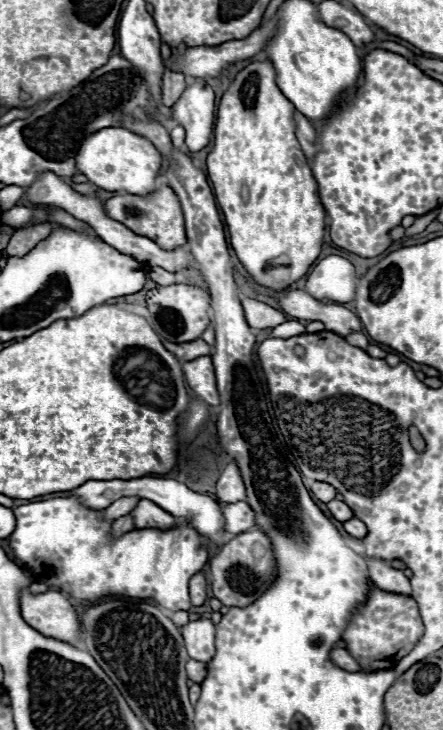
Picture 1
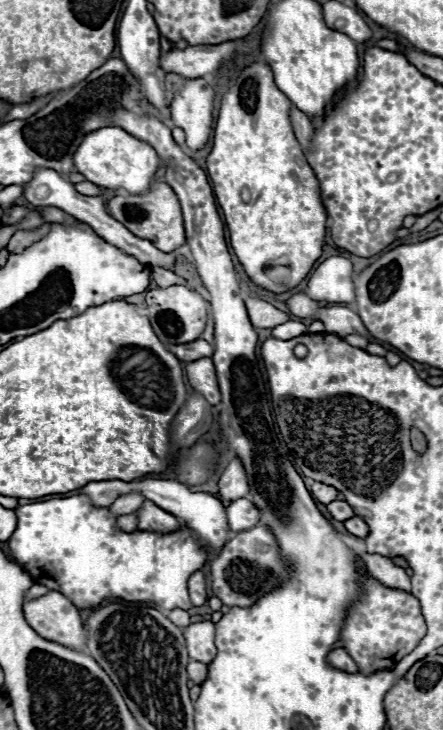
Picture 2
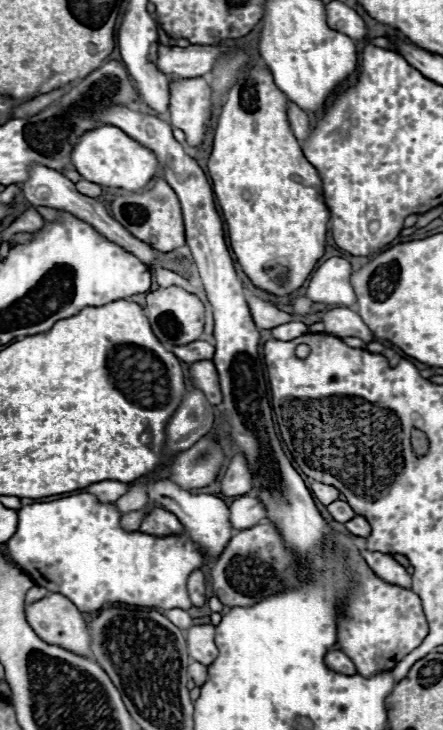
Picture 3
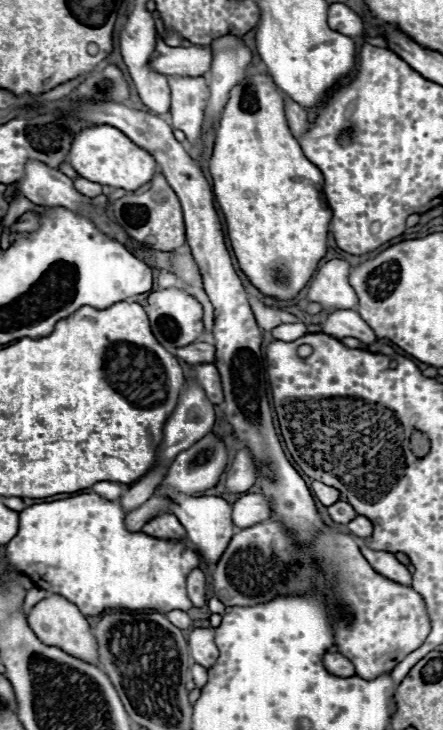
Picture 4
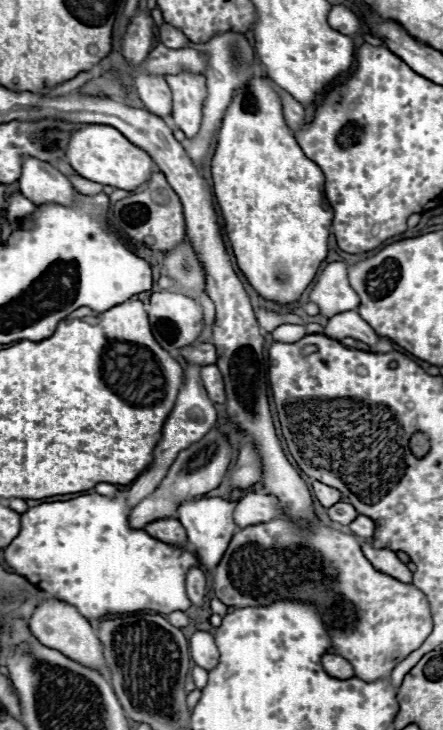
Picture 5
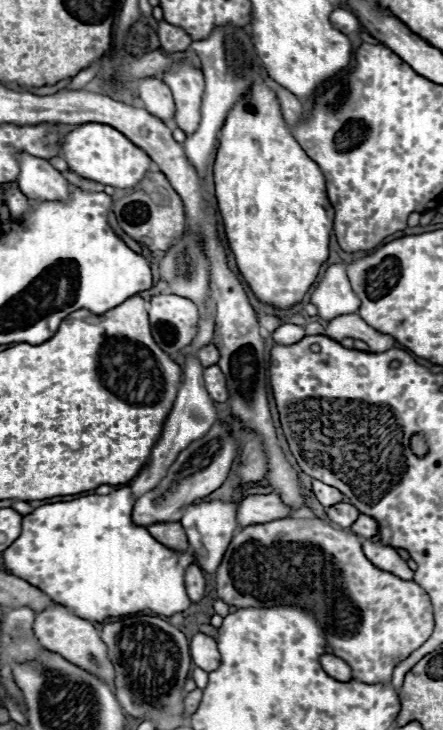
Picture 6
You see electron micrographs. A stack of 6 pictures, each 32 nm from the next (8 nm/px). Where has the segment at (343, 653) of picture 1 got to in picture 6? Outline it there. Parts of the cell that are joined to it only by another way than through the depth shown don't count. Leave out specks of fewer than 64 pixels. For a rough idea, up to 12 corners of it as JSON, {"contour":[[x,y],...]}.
{"contour":[[322,654],[320,664],[340,682],[352,678],[352,668],[334,654]]}

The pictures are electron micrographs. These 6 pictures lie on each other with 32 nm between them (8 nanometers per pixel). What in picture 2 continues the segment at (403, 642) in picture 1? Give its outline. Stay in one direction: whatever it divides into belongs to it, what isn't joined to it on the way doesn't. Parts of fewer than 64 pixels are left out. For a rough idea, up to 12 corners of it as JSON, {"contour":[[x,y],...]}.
{"contour":[[364,576],[340,640],[362,674],[426,634],[418,600]]}

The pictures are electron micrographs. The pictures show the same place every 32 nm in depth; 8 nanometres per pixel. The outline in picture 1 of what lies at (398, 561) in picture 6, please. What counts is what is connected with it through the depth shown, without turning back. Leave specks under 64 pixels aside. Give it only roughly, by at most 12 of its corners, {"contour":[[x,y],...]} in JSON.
{"contour":[[368,560],[380,590],[410,596],[410,580],[388,562]]}

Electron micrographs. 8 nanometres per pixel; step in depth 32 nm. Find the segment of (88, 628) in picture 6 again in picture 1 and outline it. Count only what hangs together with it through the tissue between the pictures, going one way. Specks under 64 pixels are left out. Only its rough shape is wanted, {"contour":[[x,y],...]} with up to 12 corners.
{"contour":[[56,590],[20,592],[22,618],[44,636],[76,644],[80,620]]}

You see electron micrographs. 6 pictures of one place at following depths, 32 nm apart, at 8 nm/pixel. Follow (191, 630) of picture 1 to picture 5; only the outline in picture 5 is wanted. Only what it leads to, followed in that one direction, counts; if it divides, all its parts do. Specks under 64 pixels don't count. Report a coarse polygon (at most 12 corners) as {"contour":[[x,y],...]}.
{"contour":[[210,632],[190,636],[194,664],[212,670],[220,658]]}

